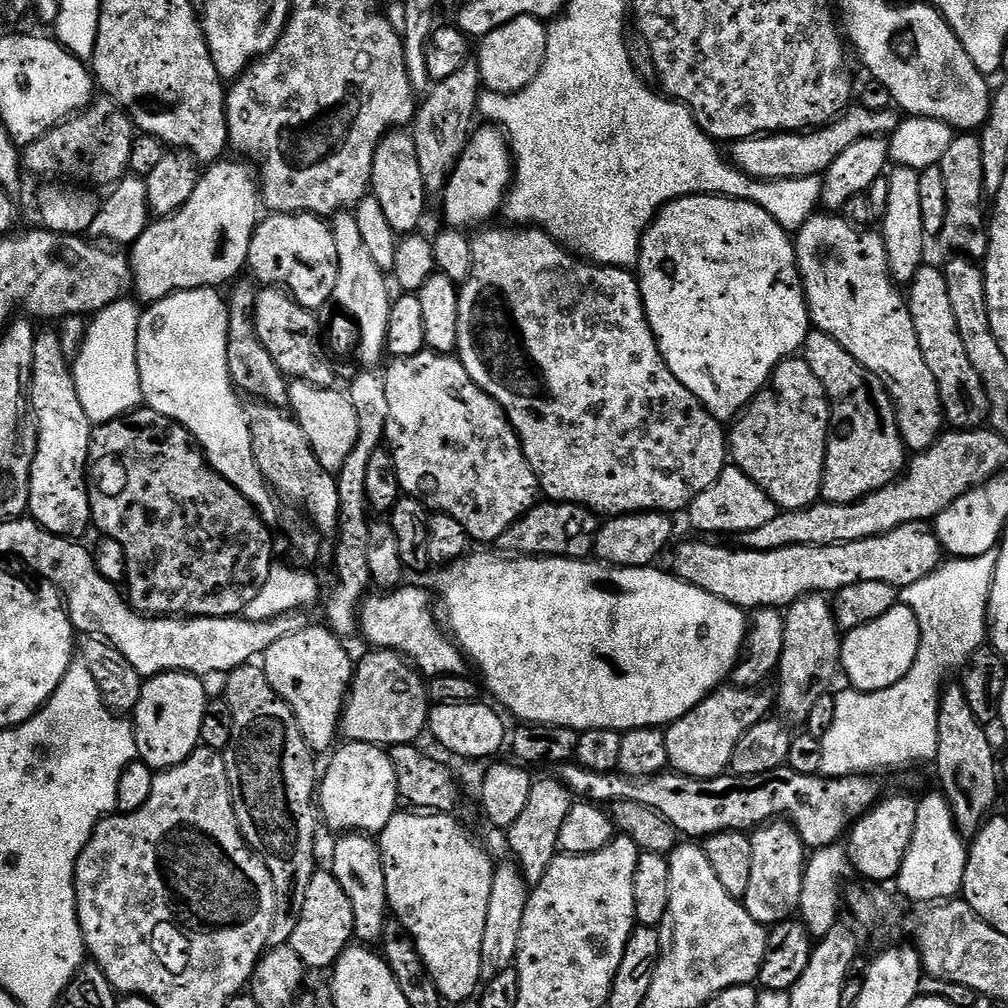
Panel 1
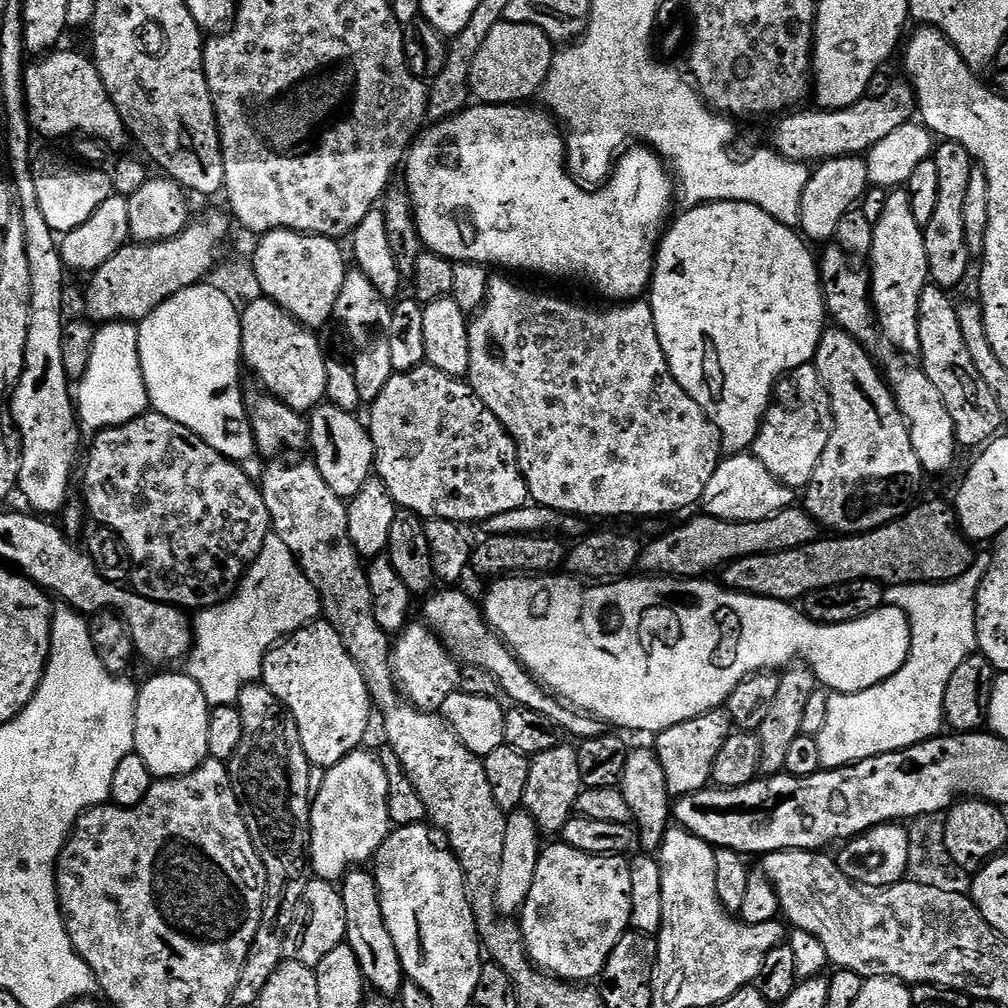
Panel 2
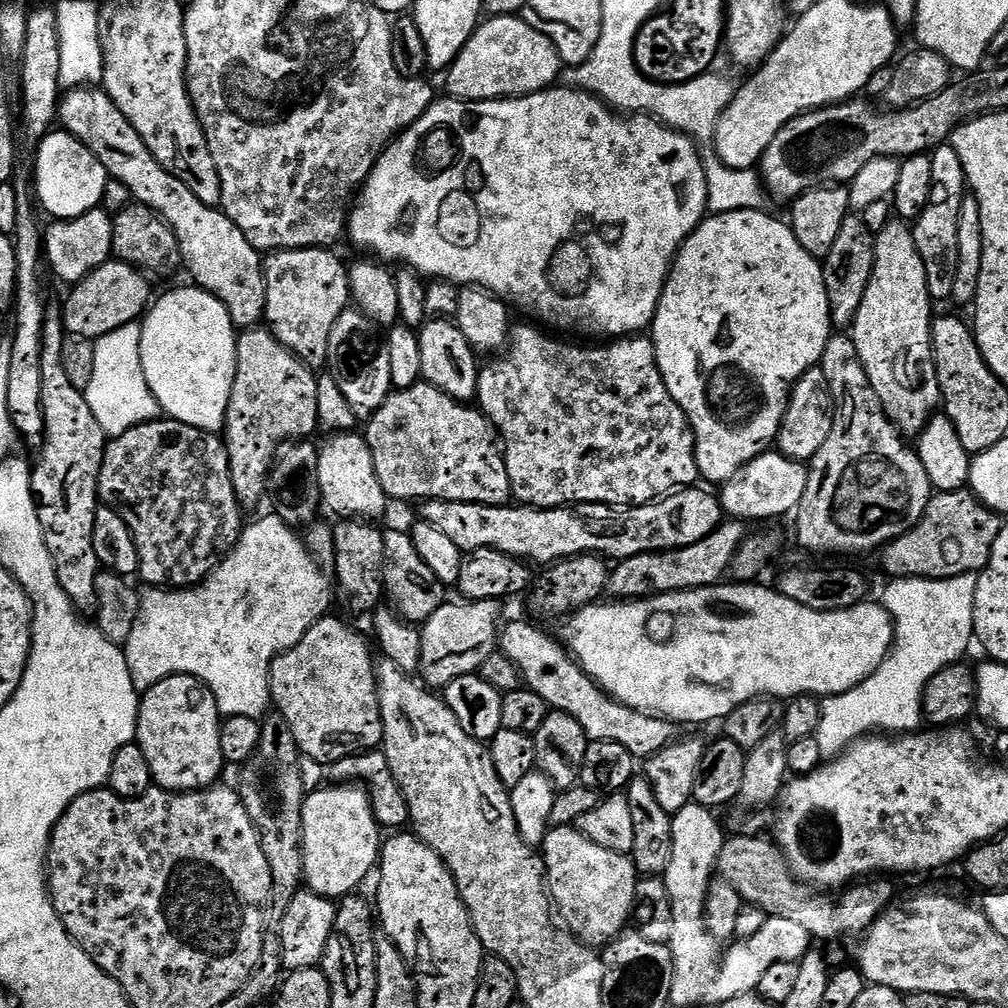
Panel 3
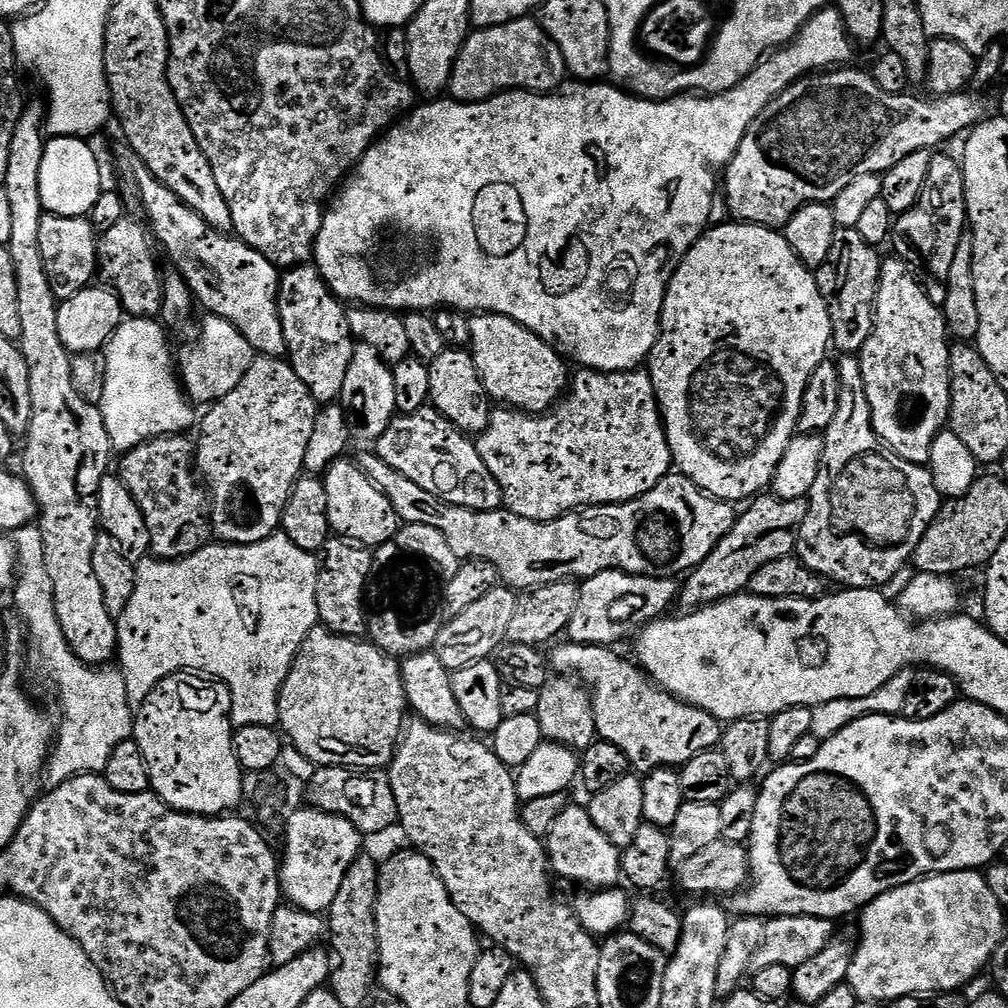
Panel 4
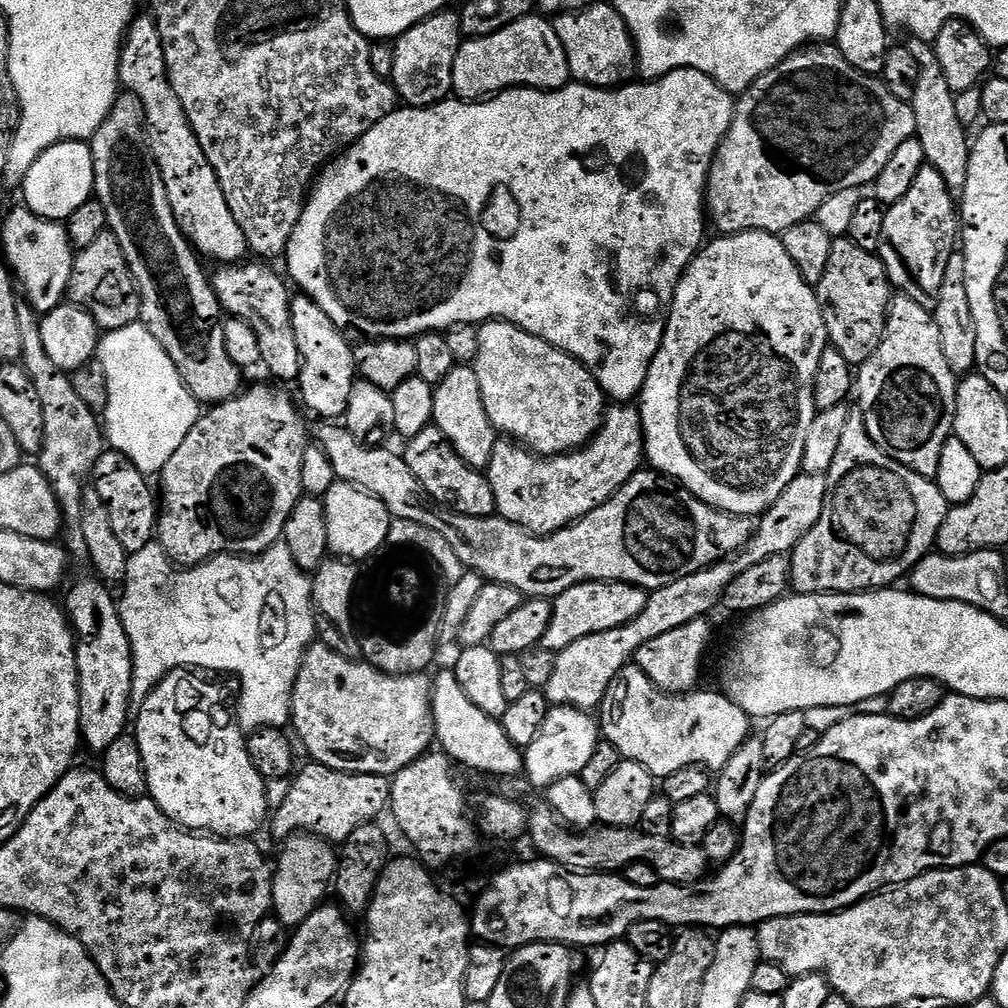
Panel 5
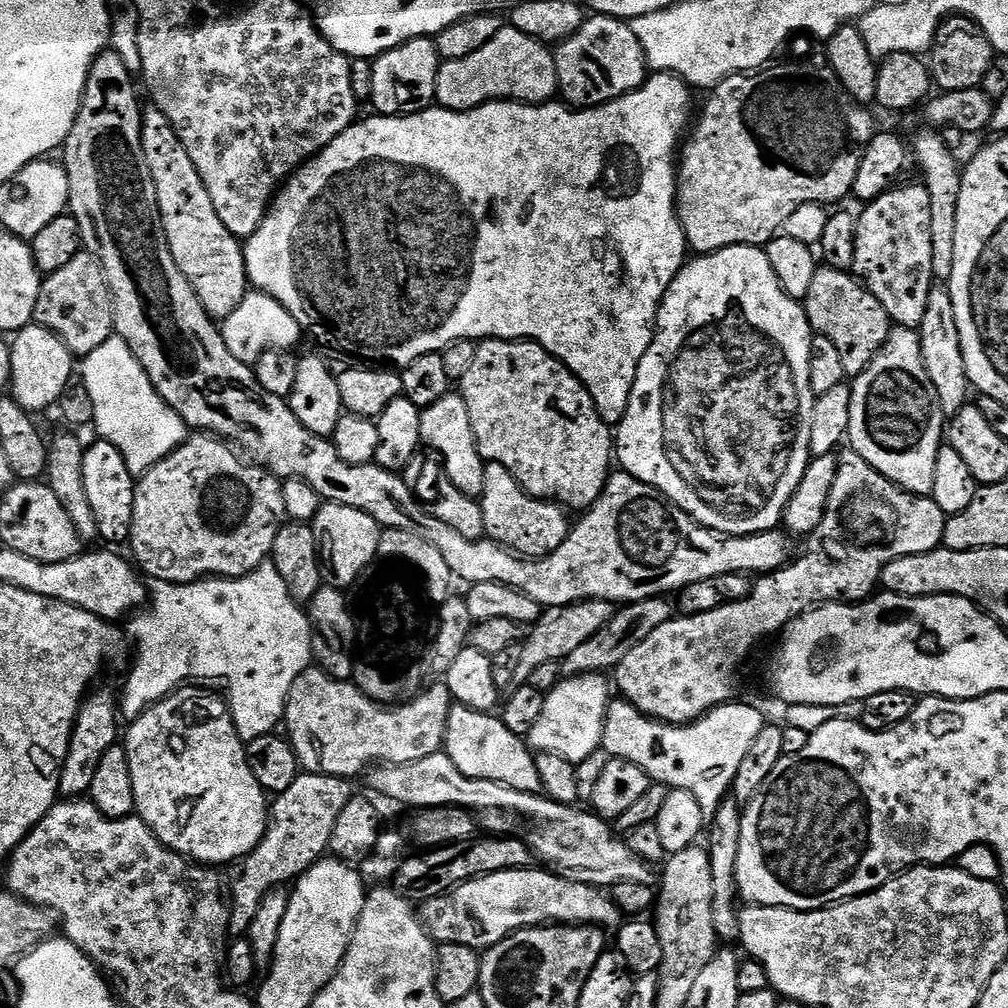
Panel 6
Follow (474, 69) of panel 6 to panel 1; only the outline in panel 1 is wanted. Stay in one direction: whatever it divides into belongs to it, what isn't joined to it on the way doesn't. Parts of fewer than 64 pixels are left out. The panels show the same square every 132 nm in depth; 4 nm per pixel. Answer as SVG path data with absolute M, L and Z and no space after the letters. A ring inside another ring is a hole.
M523 16L506 22L506 26L483 37L479 44L478 63L481 85L489 92L509 96L512 92L530 86L538 70L542 70L542 62L546 58L546 46L548 45L548 30L545 21L536 20L532 16Z

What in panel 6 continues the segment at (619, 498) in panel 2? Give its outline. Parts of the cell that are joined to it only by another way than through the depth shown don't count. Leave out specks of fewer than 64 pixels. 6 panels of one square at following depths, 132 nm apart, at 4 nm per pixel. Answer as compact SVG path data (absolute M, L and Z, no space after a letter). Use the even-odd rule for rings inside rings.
M489 463L484 470L484 527L495 539L529 558L549 556L566 542L570 520L568 524L568 516L559 503L533 496L524 487L521 477L507 463L504 464Z

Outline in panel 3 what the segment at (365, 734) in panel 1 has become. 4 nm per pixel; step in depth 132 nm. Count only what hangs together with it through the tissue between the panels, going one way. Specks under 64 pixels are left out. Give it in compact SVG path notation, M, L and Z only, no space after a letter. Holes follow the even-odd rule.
M464 600L459 603L441 603L439 608L428 613L420 628L422 658L419 675L432 690L447 688L454 678L479 673L482 662L498 650L498 633L502 627L501 601Z

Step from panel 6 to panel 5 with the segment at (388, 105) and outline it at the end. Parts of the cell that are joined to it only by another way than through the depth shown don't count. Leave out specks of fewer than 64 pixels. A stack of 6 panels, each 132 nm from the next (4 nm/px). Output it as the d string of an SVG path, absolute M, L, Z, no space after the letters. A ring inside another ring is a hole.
M456 10L438 12L395 37L392 48L394 70L390 83L396 89L397 97L414 108L428 108L449 99L453 95L454 58L458 58L461 43L460 13Z

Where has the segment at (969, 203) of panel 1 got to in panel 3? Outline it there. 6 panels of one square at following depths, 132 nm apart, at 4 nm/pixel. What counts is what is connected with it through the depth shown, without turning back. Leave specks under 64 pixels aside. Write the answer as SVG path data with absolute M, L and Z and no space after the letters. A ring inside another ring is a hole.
M945 142L931 149L930 155L934 173L930 202L911 225L911 229L914 246L918 246L918 254L922 254L922 262L926 266L928 293L933 301L948 302L952 300L954 270L958 266L958 210L962 210L966 181L962 170L962 158L958 158L958 150L954 150L951 143Z

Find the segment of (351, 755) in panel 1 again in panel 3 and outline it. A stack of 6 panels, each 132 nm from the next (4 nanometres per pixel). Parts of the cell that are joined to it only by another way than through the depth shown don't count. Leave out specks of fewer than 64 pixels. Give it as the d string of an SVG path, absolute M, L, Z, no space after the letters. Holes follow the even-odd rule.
M352 784L309 791L302 810L303 872L309 891L331 900L351 895L380 859L382 829L376 823L372 799L363 787Z

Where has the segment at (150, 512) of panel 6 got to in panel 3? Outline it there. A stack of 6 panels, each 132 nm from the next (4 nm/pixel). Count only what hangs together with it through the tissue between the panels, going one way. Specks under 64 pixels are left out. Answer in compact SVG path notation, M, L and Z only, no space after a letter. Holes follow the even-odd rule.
M257 326L244 331L241 331L236 338L236 377L234 378L234 386L230 390L230 402L228 403L228 413L224 419L224 426L222 429L222 439L224 444L228 447L228 457L230 458L230 474L232 475L232 481L234 482L234 490L236 491L236 497L240 503L241 508L245 510L251 510L256 503L264 496L264 491L269 491L270 488L270 473L272 465L276 458L276 451L278 446L285 442L295 441L297 438L311 437L311 432L317 431L318 418L318 386L317 386L317 373L313 369L309 368L307 364L304 364L297 358L294 353L288 348L283 348L278 342L278 338L274 338L274 334L269 332L267 327Z

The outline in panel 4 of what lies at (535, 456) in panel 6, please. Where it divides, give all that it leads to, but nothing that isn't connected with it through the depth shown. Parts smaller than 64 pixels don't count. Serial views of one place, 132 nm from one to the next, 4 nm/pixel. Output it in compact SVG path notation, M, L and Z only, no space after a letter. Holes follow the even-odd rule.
M495 314L473 315L469 319L468 325L472 339L470 345L472 361L484 384L484 389L493 401L500 400L496 402L503 402L505 405L533 414L544 414L565 395L570 384L570 371L568 372L567 368L569 365L566 363L565 357L550 347L542 338L538 338L538 334L526 330L521 324L510 318Z

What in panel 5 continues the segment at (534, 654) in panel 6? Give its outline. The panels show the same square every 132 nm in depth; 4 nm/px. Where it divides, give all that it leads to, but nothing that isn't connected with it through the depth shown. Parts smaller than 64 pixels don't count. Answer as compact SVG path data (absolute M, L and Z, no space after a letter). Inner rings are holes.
M587 580L585 584L570 586L570 590L552 600L550 626L546 626L546 634L540 640L539 647L557 653L578 642L578 638L626 626L626 622L642 614L648 597L645 589L636 584L623 584L620 580Z

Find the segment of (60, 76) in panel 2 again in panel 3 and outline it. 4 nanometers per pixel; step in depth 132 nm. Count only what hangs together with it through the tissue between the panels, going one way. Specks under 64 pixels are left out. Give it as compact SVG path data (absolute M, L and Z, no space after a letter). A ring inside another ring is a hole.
M96 86L71 89L61 99L59 123L63 131L69 132L82 142L102 162L109 177L125 186L130 186L133 201L153 208L174 230L180 243L180 258L183 267L188 267L195 287L214 294L226 306L232 323L237 329L257 327L264 320L266 286L261 253L234 226L234 222L219 207L204 204L194 198L190 190L174 174L170 174L150 154L146 142L126 122L126 114L114 106L107 92Z

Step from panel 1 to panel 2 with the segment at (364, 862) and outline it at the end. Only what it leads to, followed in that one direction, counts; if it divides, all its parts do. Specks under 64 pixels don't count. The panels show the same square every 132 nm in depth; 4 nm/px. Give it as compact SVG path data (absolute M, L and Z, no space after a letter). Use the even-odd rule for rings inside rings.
M353 867L345 873L338 887L342 894L342 906L346 909L344 938L350 950L354 950L358 966L362 966L365 985L384 996L399 997L400 987L406 983L406 977L398 958L398 946L394 946L394 938L390 938L390 930L386 930L386 918L382 918L380 888L375 875L367 867Z

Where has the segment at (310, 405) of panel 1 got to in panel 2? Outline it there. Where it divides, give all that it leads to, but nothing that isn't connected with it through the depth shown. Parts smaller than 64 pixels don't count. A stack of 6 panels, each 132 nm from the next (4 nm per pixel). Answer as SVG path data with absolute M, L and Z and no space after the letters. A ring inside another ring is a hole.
M325 402L313 408L307 417L310 437L310 456L317 470L326 478L326 486L344 501L351 500L374 474L376 455L365 421L356 412L347 412Z

